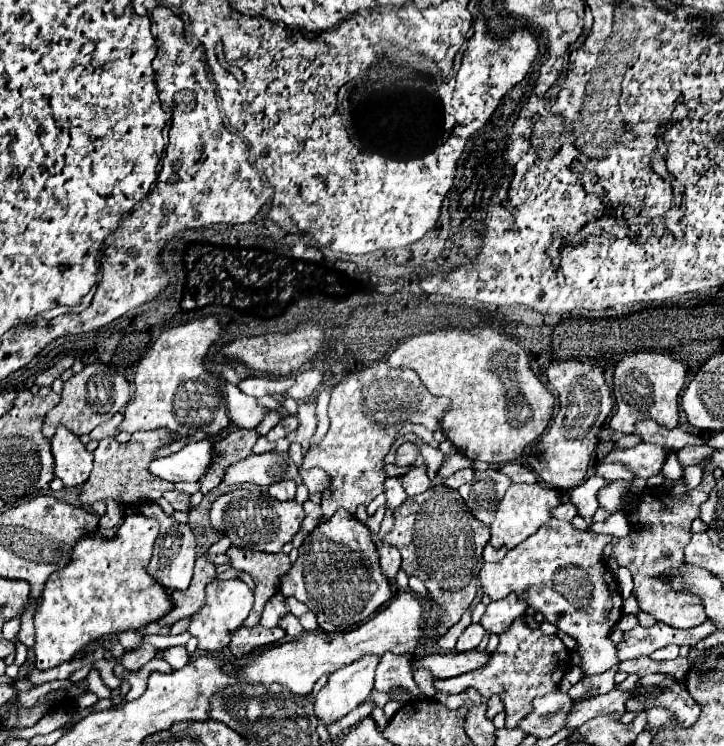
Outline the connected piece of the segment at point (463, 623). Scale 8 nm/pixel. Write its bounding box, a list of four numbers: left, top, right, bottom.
[438,609,472,652]

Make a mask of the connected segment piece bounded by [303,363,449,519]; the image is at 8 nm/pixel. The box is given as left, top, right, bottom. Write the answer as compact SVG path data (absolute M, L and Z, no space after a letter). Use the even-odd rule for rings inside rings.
M375 363L359 373L351 373L335 385L329 403L329 419L331 427L325 439L311 447L303 459L303 469L319 467L329 475L329 487L321 493L321 509L325 519L331 519L337 509L345 509L349 513L357 513L359 505L369 505L379 493L385 491L383 483L389 477L385 473L385 455L389 453L395 435L401 431L405 423L419 423L429 431L441 429L441 419L449 409L449 399L431 395L415 371L409 369L393 369L387 363ZM337 457L345 461L339 465L341 471L333 469Z

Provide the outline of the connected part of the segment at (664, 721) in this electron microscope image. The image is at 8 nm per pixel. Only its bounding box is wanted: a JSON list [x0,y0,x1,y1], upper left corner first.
[647,707,671,729]

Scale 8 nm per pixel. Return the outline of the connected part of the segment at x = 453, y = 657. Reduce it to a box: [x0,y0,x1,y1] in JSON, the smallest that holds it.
[413,651,489,679]

